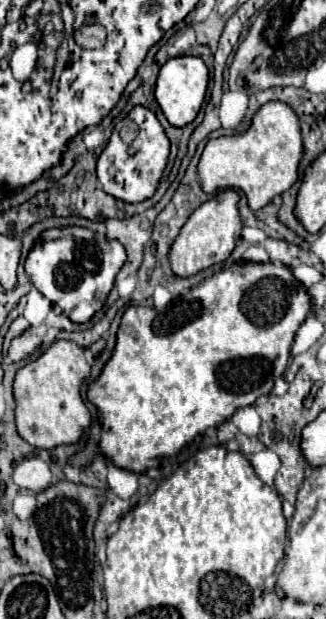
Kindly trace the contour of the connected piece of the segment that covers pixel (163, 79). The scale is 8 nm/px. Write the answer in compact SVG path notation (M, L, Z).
M174 57L160 67L156 83L156 101L174 127L186 127L192 123L204 103L208 89L208 67L200 57Z

